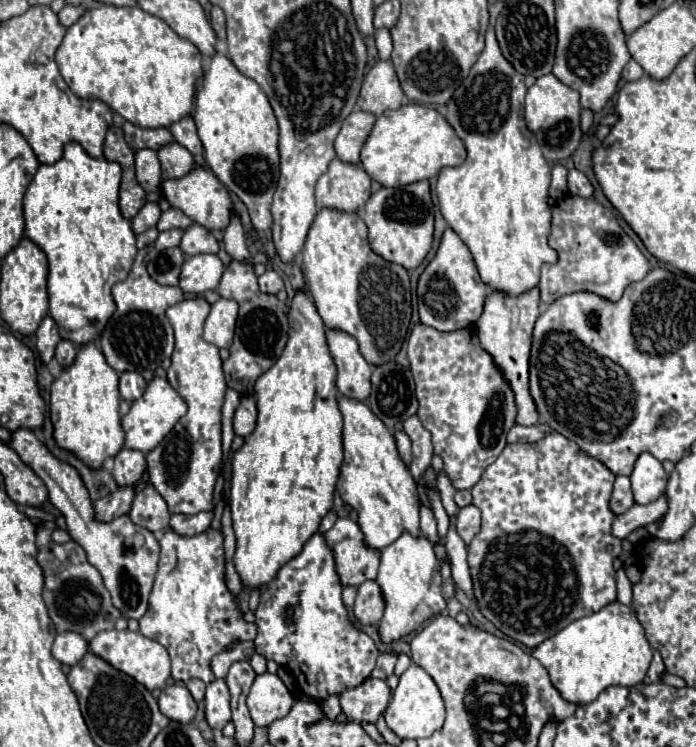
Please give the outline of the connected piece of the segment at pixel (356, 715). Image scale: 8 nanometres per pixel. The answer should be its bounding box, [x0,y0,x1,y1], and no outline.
[339,679,391,721]

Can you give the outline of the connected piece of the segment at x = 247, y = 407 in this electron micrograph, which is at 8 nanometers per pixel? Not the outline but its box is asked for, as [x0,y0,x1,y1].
[233,395,257,437]

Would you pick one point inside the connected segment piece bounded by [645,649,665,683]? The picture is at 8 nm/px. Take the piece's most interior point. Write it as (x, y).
(656, 669)

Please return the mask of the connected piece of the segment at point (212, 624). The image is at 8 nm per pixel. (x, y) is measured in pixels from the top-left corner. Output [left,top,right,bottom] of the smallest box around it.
[139,527,257,683]

